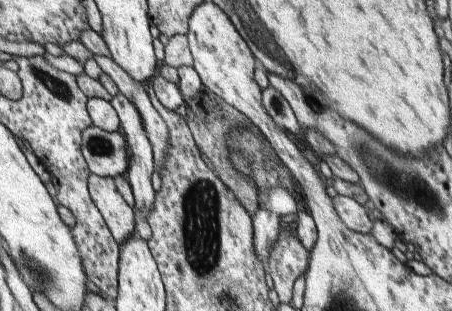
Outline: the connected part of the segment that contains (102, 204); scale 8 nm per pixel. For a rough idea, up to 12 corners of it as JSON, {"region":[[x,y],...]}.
{"region":[[91,173],[87,190],[121,245],[138,214],[113,178]]}

